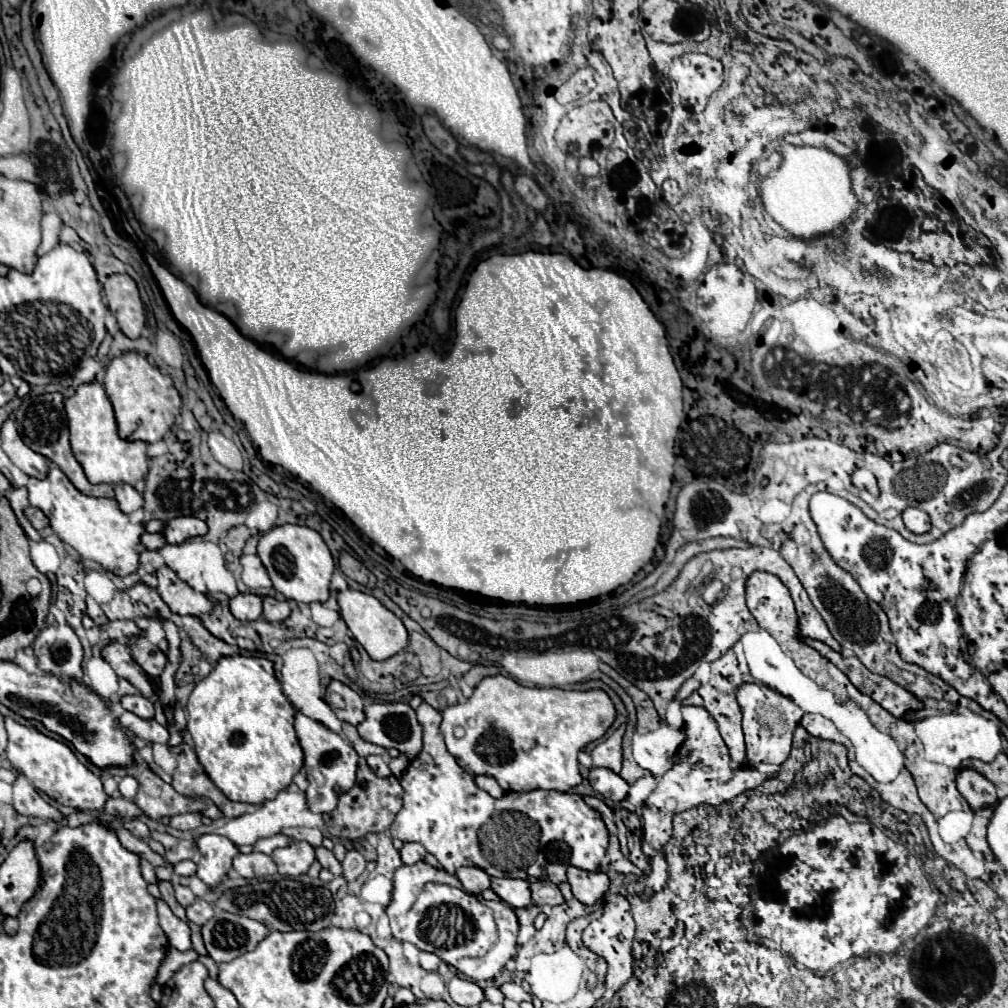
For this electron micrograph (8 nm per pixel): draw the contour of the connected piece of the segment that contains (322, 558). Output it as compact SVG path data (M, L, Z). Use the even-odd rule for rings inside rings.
M299 524L275 526L273 530L269 530L267 534L261 536L257 554L263 562L263 566L267 568L269 578L273 580L273 588L277 592L281 592L287 600L305 602L305 604L327 602L329 582L331 582L331 576L335 570L335 562L319 532L315 532L307 526L299 526Z

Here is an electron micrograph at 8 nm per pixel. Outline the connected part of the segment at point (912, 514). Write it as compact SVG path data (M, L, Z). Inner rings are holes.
M909 506L909 508L903 510L903 522L905 522L905 526L907 526L911 532L915 532L915 534L923 534L923 532L927 532L927 530L931 528L929 516L927 516L923 510L913 508L913 506Z

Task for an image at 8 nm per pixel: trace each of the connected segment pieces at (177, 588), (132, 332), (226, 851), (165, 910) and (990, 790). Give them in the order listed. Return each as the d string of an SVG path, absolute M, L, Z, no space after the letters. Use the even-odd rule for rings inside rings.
M167 566L157 570L157 592L161 594L161 598L165 600L165 604L175 612L175 614L191 614L191 616L201 616L201 614L209 614L209 610L213 610L215 602L211 598L207 598L201 592L195 592L189 584L181 582L177 578L177 574L173 574L173 570L169 570Z
M111 274L103 284L107 304L127 338L139 338L145 328L145 308L137 284L127 274Z
M205 834L197 840L197 848L201 852L197 876L205 882L207 888L217 888L227 872L231 870L231 860L239 852L237 846L219 834Z
M157 900L157 910L159 910L159 924L165 930L165 934L169 938L169 944L175 946L181 952L191 950L193 944L191 944L191 928L189 928L189 924L185 920L177 918L163 900Z
M961 768L957 772L957 788L973 810L993 806L999 800L993 782L973 768Z

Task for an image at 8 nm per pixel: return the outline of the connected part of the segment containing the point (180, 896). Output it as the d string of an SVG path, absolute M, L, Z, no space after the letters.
M177 882L173 888L175 888L175 898L177 898L177 902L179 902L181 906L187 908L187 906L195 900L195 894L191 892L191 888L187 888L187 886L179 884L179 882Z

